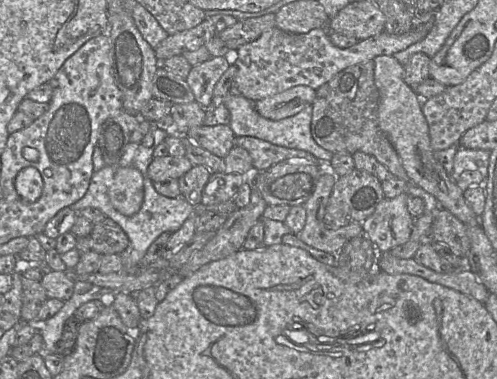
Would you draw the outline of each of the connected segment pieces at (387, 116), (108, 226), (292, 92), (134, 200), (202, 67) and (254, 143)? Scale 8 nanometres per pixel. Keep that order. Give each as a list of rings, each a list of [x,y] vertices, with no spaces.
[[[381,55],[373,59],[374,81],[379,91],[378,123],[396,150],[410,182],[433,195],[441,208],[448,210],[465,225],[480,224],[479,217],[467,204],[463,191],[435,158],[431,147],[429,127],[422,111],[422,101],[404,81],[404,66],[393,56]]]
[[[108,217],[95,223],[89,236],[91,250],[100,255],[121,254],[129,245],[125,231]]]
[[[299,85],[287,89],[281,93],[263,98],[254,102],[256,111],[264,118],[271,120],[281,120],[294,116],[302,111],[307,106],[312,106],[312,103],[316,97],[316,90],[308,86]]]
[[[132,167],[120,169],[109,187],[109,198],[113,207],[121,214],[136,214],[144,200],[142,174]]]
[[[232,55],[211,57],[201,64],[192,66],[186,81],[200,106],[205,109],[213,106],[215,85],[231,64]]]
[[[251,136],[236,137],[234,144],[248,151],[252,158],[253,172],[265,171],[286,160],[319,163],[312,154],[304,150],[278,146]]]

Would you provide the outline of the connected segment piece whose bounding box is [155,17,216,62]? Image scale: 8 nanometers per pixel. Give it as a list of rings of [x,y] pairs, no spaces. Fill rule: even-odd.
[[[207,17],[199,25],[172,35],[168,35],[156,48],[155,54],[159,62],[170,57],[182,55],[185,51],[194,51],[205,46],[214,36],[216,31]]]

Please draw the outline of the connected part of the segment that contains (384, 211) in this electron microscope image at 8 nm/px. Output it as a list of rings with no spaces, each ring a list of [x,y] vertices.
[[[403,192],[399,196],[384,198],[377,205],[375,211],[362,223],[363,234],[376,247],[379,253],[389,252],[391,249],[405,244],[411,235],[414,218],[407,209],[408,193]]]

